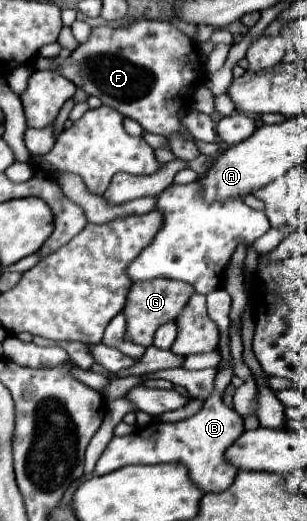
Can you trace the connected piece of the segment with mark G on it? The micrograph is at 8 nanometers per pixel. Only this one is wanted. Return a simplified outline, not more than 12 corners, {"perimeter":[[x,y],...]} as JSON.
{"perimeter":[[180,280],[134,282],[126,294],[126,340],[150,346],[194,288]]}

